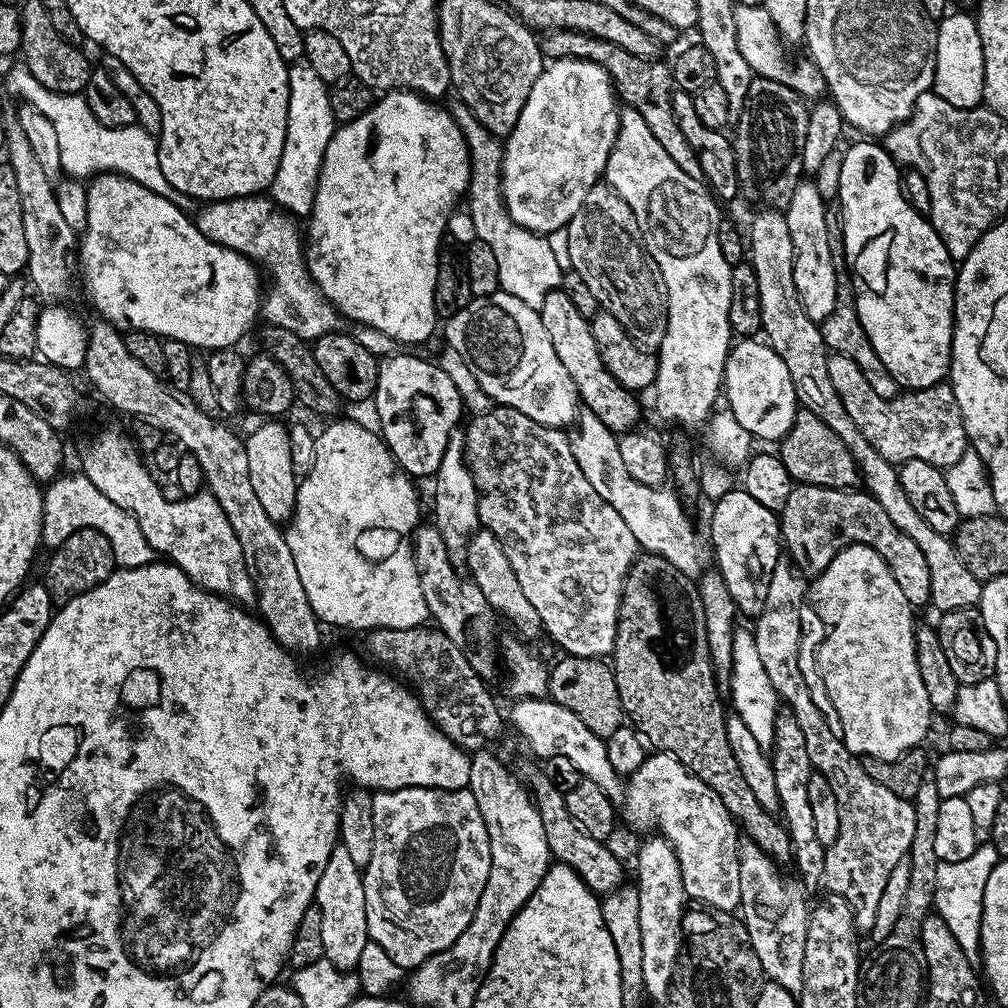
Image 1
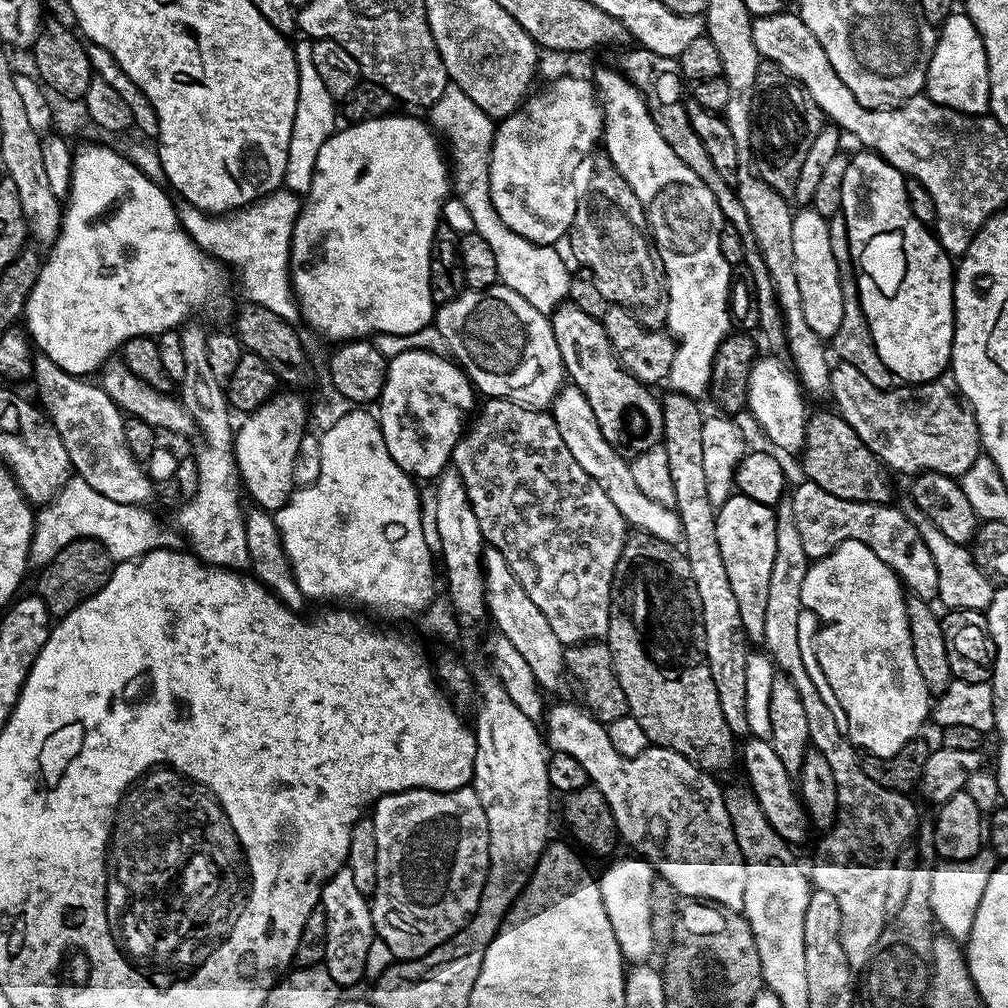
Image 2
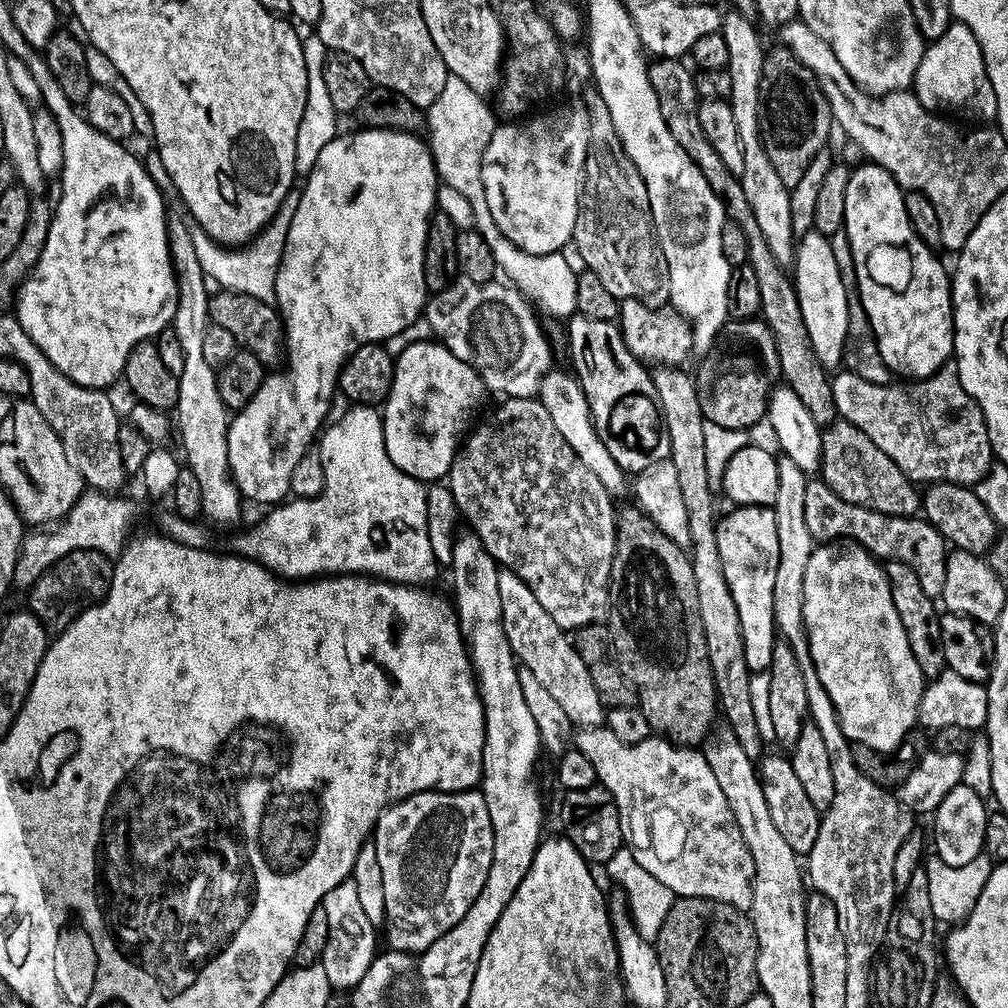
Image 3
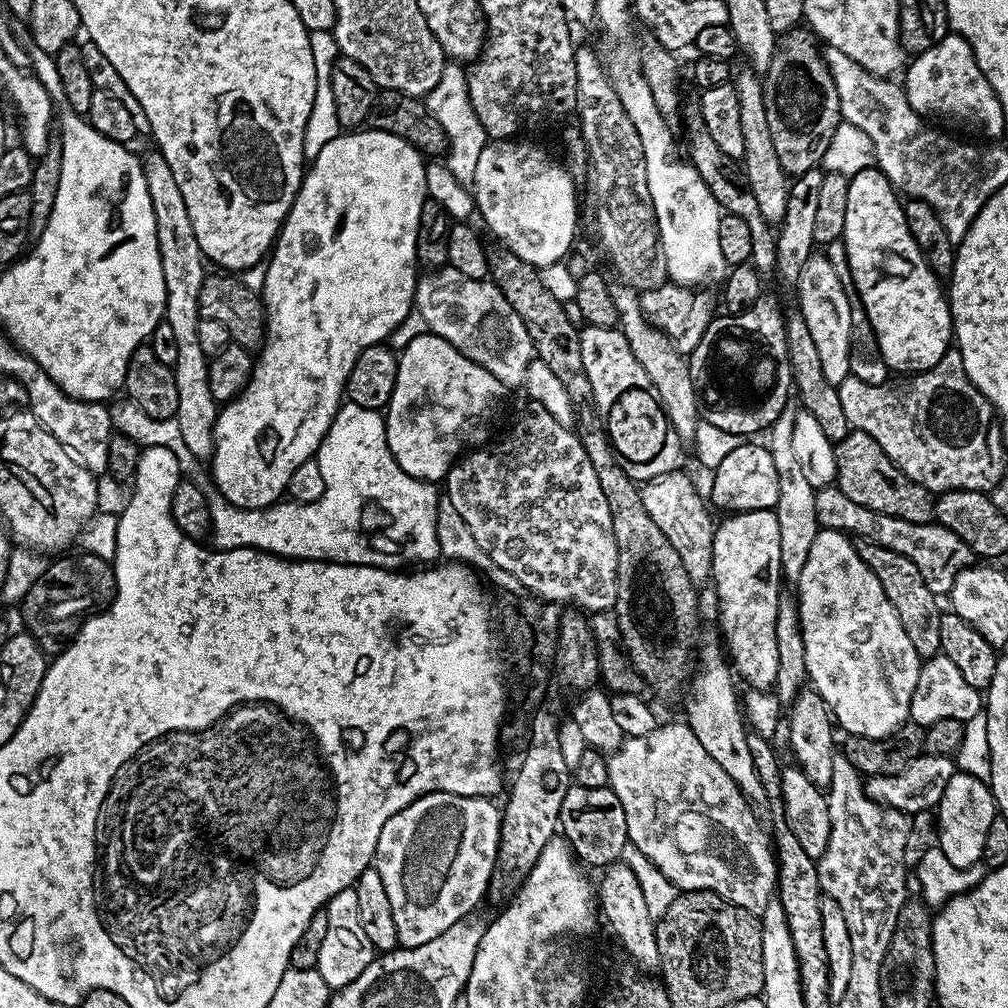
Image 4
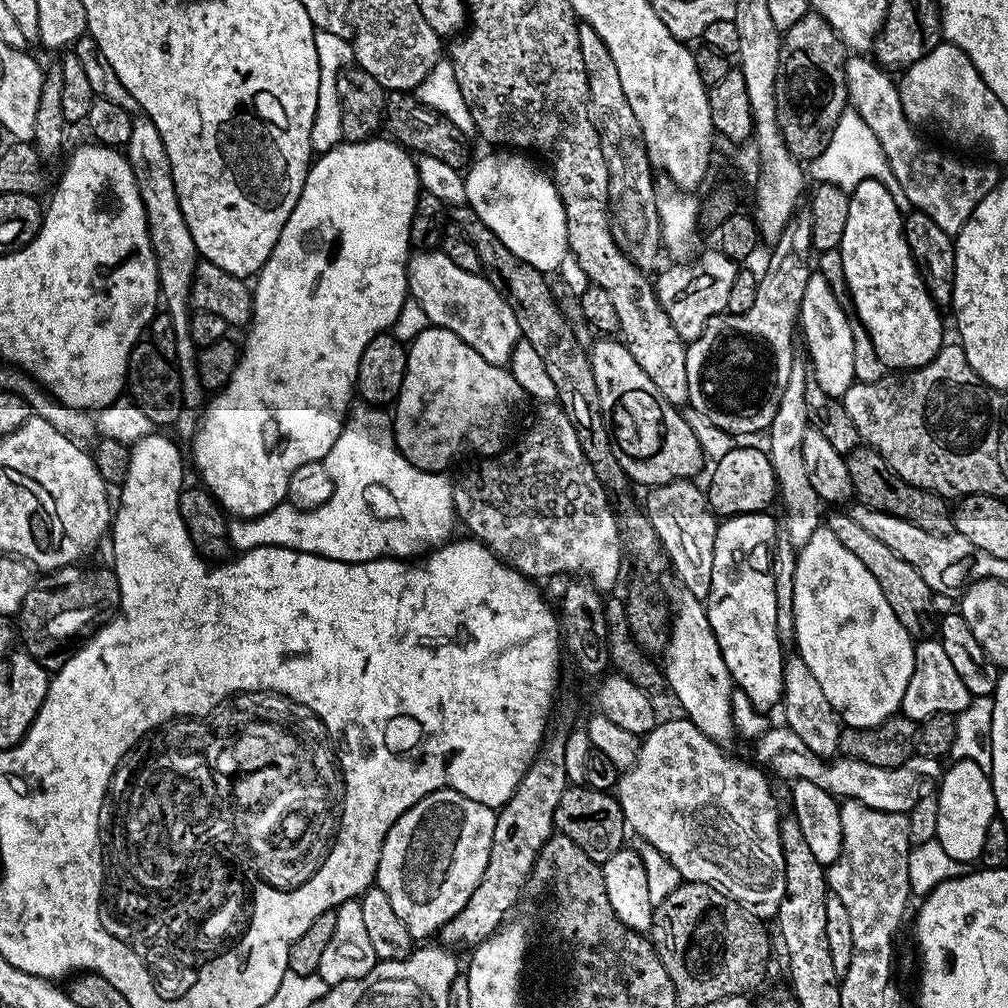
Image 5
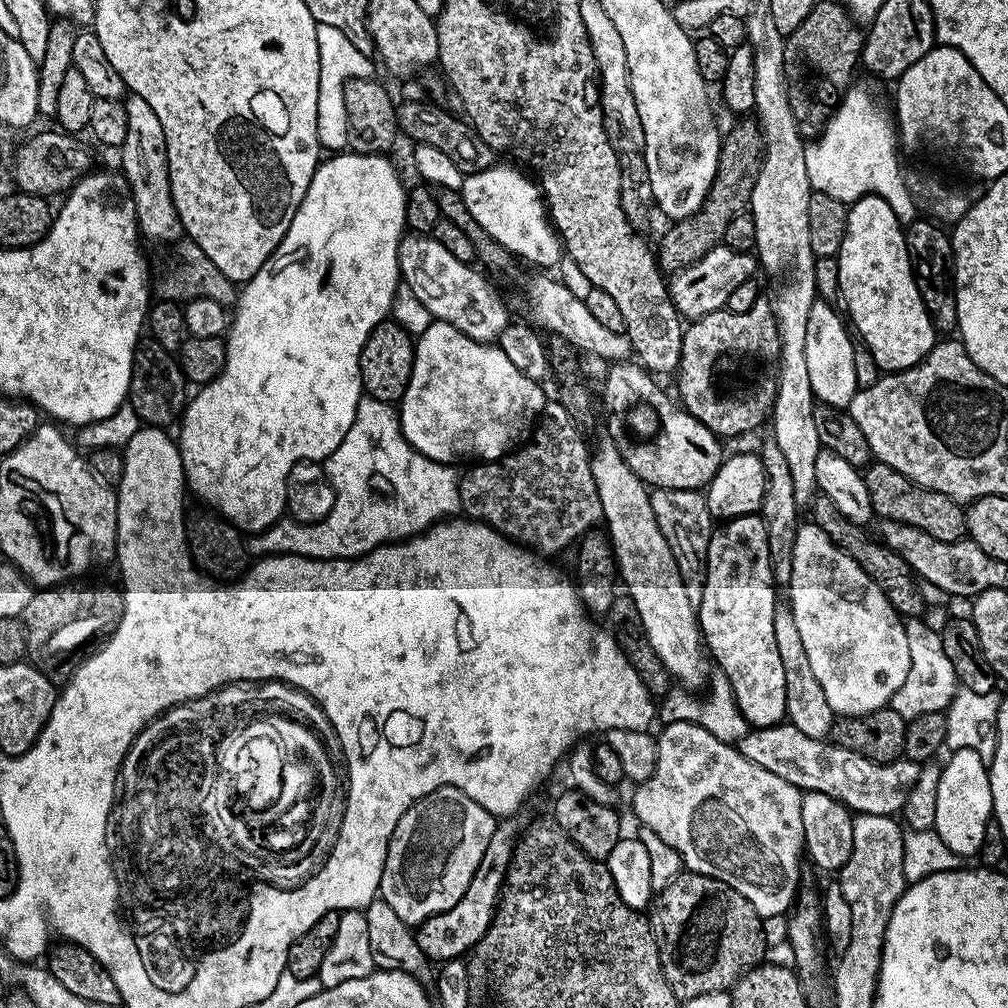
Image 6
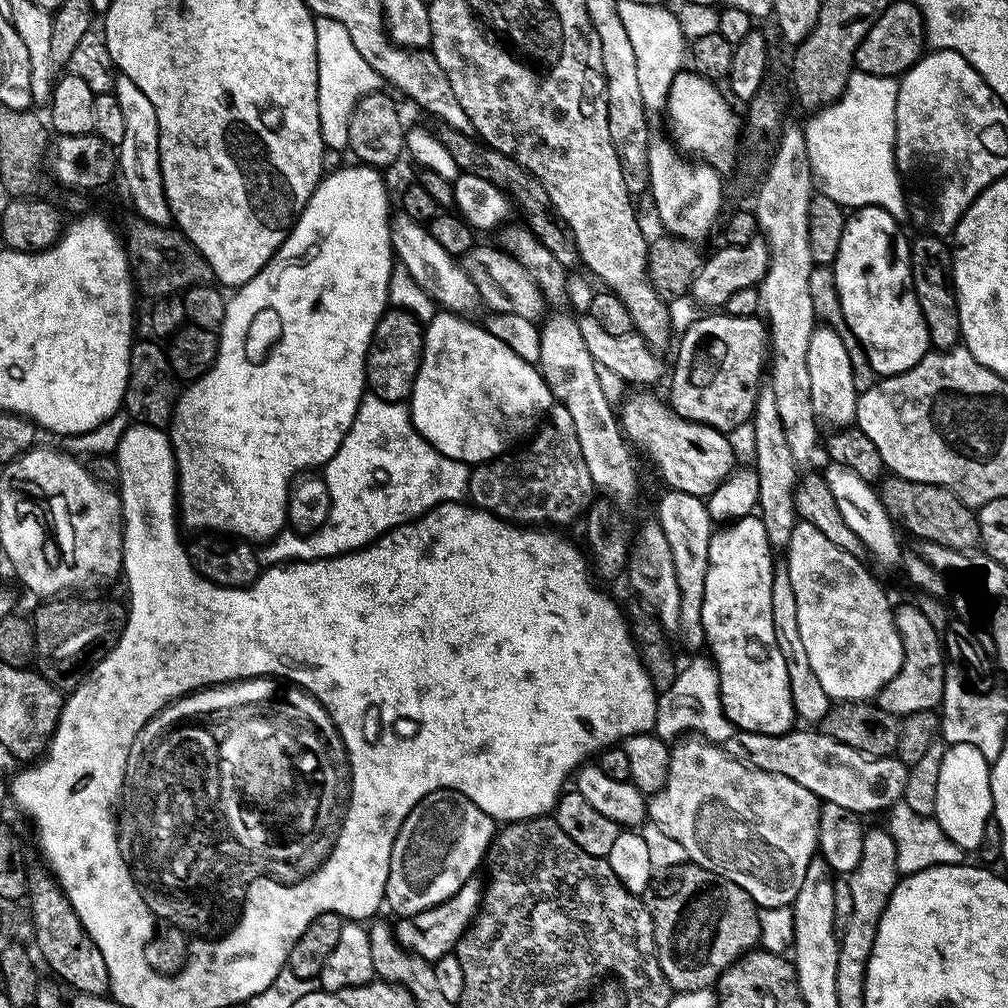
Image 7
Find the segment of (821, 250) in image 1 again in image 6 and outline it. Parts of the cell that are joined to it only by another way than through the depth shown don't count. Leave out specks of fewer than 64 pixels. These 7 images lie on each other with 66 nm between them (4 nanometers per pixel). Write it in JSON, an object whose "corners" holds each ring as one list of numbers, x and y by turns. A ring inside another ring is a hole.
{"corners":[[819,298,810,306,810,318,806,321,806,370,810,373,810,386,819,403,847,409,858,390,854,366,857,345,852,344,854,336,845,317,841,313,840,317,832,307,829,301]]}

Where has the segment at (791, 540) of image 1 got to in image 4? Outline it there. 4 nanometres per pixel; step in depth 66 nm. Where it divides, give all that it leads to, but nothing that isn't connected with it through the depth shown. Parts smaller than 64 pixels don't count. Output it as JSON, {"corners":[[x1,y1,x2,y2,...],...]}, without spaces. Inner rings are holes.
{"corners":[[838,487,819,489,816,493,814,510,816,523,820,528,833,528,856,538,873,540,878,546,886,546,886,550,894,550,910,558,910,562,918,566,926,586,930,586,935,596,949,595,956,575,964,568,973,567,974,555,970,546,955,532,946,530,935,522,930,524,902,522,902,518,890,518,886,514,866,510,866,506,858,506,858,502,850,502,850,498,846,498,846,494,842,494,842,490]]}

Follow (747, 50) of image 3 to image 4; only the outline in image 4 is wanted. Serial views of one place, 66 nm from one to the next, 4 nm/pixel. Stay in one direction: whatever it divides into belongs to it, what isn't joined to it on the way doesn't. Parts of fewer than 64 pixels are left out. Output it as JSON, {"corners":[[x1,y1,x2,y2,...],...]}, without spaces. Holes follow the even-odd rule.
{"corners":[[751,70,735,73,734,87,738,98,738,110,742,118,742,138,746,138,746,150,742,161,744,179,754,194,754,202,758,202,758,210,769,226,779,225,786,214,786,198,790,187,789,177,784,175,778,162,778,154,774,154,774,142,770,142,770,126,766,126,766,106,764,105,764,85,757,73]]}

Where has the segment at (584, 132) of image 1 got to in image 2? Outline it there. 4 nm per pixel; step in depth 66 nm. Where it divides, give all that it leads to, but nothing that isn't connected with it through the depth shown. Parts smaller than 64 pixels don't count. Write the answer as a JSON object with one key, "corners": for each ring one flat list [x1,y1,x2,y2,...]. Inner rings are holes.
{"corners":[[580,76,558,77,549,88,542,89,537,96,529,95,514,114,510,114,505,120,501,120,495,125,496,137,493,139,493,148,490,150,489,158,490,198,493,200,493,206,498,212,498,216,514,234,521,235,531,243,545,245,553,245,558,238,569,234,574,222,574,214,578,210,578,202,584,198,584,192,588,189,588,180,594,171,593,156,597,151,595,148,598,148,601,143,603,130,604,113,600,107,593,81,591,79,583,80]]}

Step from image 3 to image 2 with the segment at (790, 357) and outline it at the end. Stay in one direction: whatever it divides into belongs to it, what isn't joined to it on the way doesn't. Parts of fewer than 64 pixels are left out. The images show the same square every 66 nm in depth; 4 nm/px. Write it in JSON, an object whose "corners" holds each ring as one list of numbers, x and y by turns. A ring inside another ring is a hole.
{"corners":[[632,46,621,52,624,53,620,56,620,64,618,63,619,71,623,72,624,77,639,92,644,93,644,98,648,101,650,118,654,118,654,126,658,126,658,134,666,138,670,150,678,154,681,164,690,166,690,170,698,174,702,182,706,182,710,194,714,194,714,202,718,202,718,210,724,215,726,223,734,226,734,230,738,230,738,238,742,238,744,247,743,267,751,279,752,290,756,297,758,328,764,331,764,336,770,343,783,345,784,315,780,313,774,282,770,282,770,270,766,270,766,262,762,262,762,254,758,251,758,242,754,242,754,230,750,230,750,218,746,218,746,206,742,206,735,187,718,174,714,162,710,162,710,154,706,154,706,146,702,146,702,140,698,138,698,134,694,134,694,126,690,126,688,105,685,103,686,81,680,72,679,59,654,54,641,46]]}

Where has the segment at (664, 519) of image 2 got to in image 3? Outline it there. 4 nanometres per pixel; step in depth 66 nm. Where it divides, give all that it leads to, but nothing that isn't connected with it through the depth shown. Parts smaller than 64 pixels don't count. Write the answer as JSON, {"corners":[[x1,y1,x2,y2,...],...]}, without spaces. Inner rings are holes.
{"corners":[[550,370,542,378,538,399,542,402,542,406,546,406,546,414,550,414,558,434,562,434,562,438,570,442,570,450,574,450,574,454,582,458,582,466,586,466,586,470,590,470,590,474,594,474,598,482,602,482,606,491,613,497,619,498,624,492,626,474,620,469,618,462,610,458,610,450,602,446,602,438,596,436,596,428,592,425,592,415,588,409,588,399,580,389,580,381,571,371,556,371]]}

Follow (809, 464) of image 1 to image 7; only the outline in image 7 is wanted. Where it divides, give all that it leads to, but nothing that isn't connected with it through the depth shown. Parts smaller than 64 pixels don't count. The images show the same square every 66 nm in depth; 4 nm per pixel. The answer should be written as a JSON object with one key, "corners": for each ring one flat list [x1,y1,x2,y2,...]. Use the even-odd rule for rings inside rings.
{"corners":[[888,474,879,481,878,493,892,519,904,523,917,536,917,541,929,540,942,546,965,550,975,549,980,544,976,512,969,505,963,504,949,488,915,484,901,476]]}

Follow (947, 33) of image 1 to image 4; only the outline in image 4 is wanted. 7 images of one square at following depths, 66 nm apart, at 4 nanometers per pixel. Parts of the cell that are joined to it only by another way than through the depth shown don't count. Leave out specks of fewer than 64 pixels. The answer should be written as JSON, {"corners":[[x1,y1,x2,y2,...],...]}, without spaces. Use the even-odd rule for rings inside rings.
{"corners":[[949,34,943,36,930,50,919,53,916,60,907,65,903,73,902,87,910,106,922,117,941,116,944,120,953,120,956,124,985,124,989,137,996,138,1006,124,1002,114,1002,102,994,94,986,74,978,70,974,50,961,36]]}

